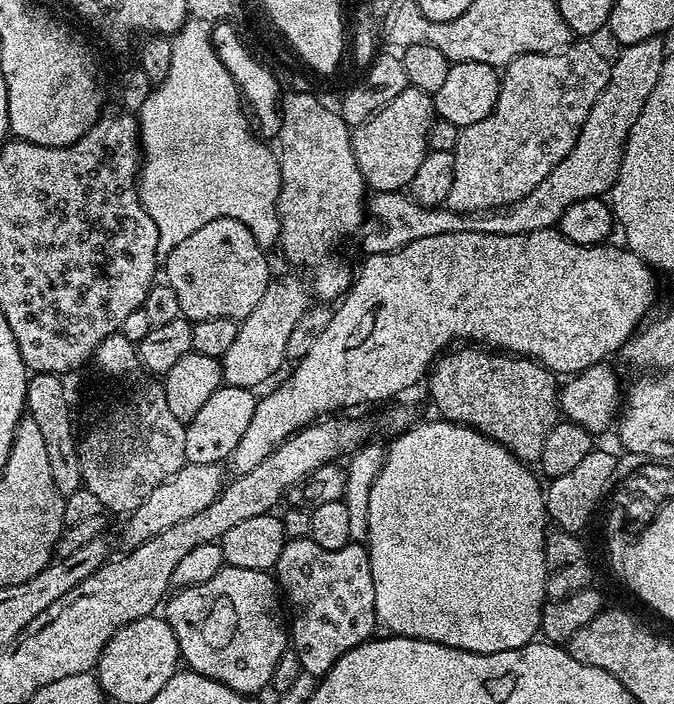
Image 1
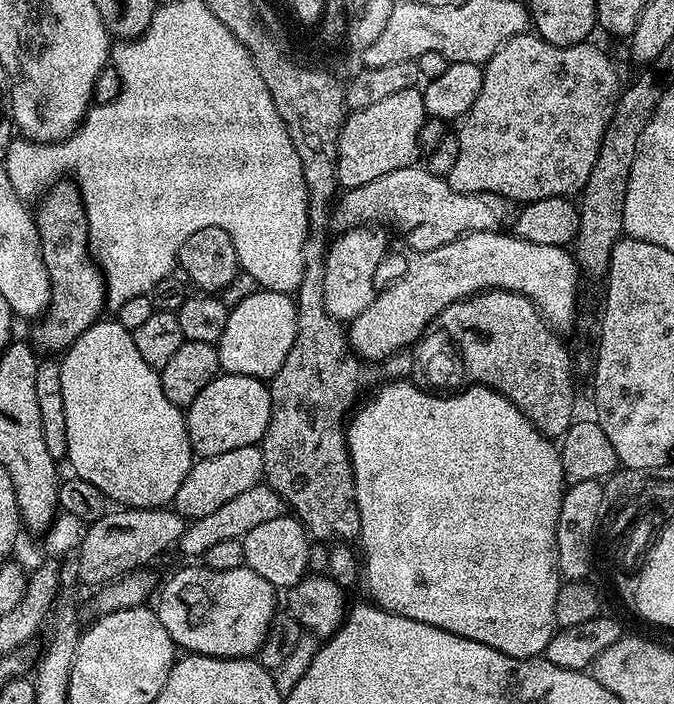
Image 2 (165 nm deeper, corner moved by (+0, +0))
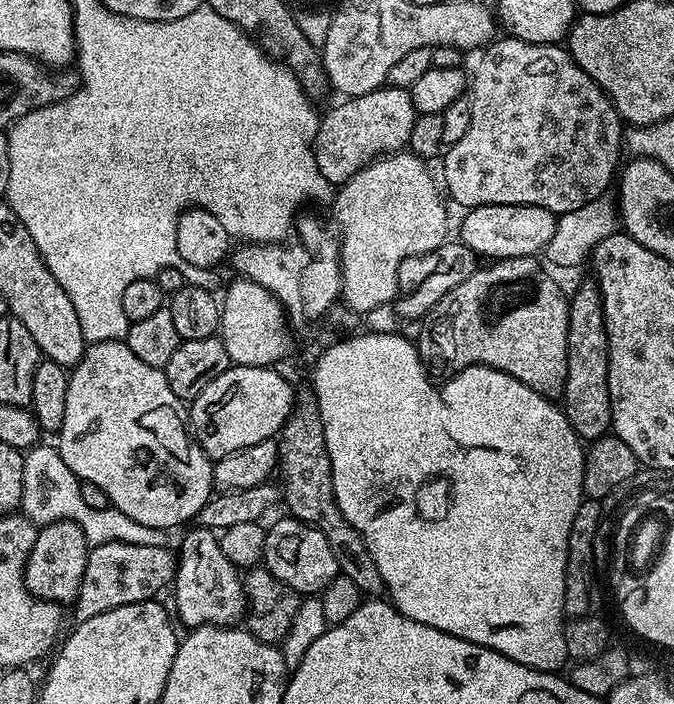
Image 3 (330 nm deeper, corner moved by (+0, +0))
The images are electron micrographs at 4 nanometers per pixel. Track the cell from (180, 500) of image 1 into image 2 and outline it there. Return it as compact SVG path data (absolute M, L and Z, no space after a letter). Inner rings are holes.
M255 444L242 446L238 450L226 450L226 454L206 456L197 459L190 474L186 474L186 482L182 482L182 487L178 489L174 508L189 521L206 518L206 514L220 509L225 502L230 502L230 498L250 490L250 486L263 480L262 450Z

